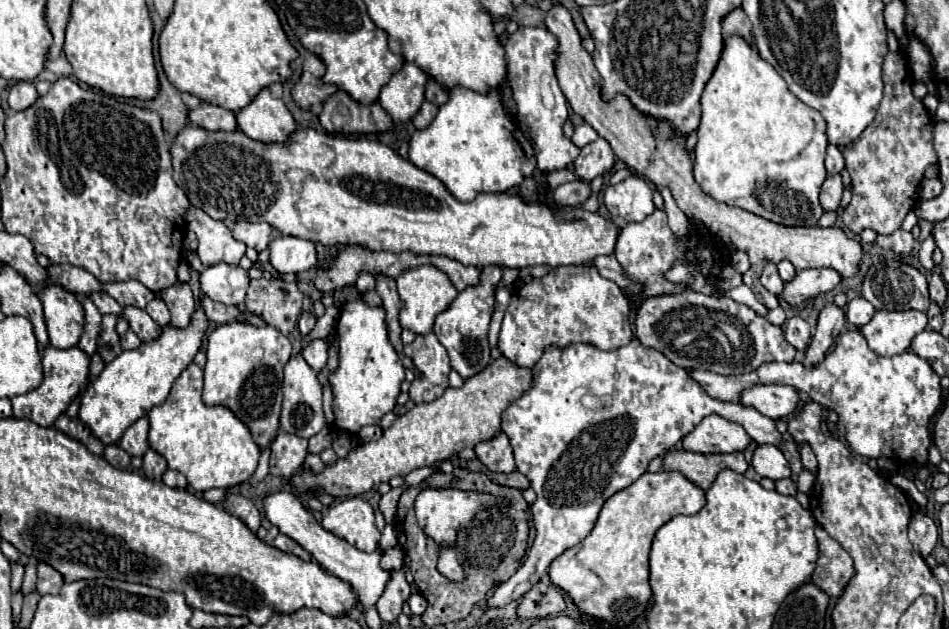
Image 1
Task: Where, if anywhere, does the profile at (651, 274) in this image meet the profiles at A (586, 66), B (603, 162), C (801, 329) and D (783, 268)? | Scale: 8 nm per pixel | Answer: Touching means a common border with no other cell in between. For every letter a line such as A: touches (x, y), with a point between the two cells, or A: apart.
A: touches (713, 237)
B: apart
C: apart
D: apart

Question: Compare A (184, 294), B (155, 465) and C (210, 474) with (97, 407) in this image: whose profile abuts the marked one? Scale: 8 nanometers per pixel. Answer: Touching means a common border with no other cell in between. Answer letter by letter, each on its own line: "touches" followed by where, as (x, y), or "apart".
A: touches (188, 324)
B: apart
C: touches (169, 389)

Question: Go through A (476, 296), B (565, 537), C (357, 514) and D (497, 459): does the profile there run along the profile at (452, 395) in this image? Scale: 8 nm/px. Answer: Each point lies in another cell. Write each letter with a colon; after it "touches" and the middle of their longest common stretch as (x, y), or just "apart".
A: touches (479, 371)
B: touches (517, 399)
C: touches (348, 496)
D: touches (487, 439)

